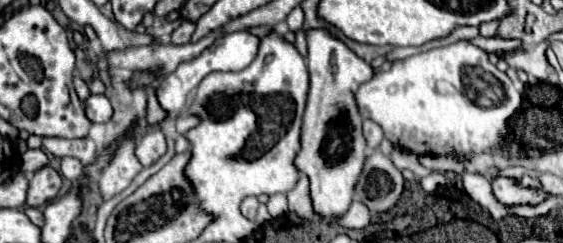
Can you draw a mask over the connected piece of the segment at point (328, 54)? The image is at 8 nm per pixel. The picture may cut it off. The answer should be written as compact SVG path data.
M309 29L305 35L309 45L307 69L311 85L303 115L301 151L295 163L311 181L315 213L319 213L327 223L333 223L335 217L349 209L355 179L359 179L359 171L363 171L367 143L361 133L363 119L355 103L355 91L373 77L373 69L327 29Z

